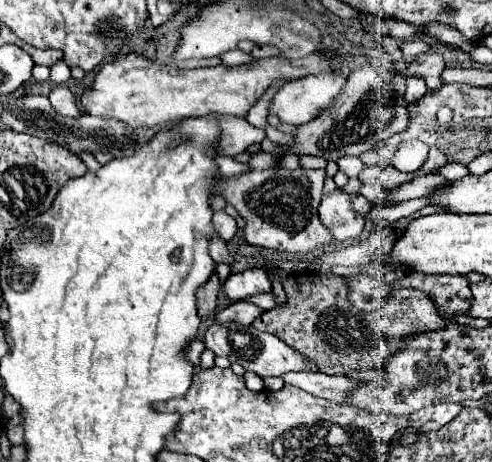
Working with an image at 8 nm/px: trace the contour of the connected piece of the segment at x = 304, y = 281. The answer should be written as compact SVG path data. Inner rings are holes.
M295 272L289 280L285 280L285 292L287 292L287 304L281 308L273 308L263 312L255 322L253 328L261 332L269 332L277 338L281 338L287 346L297 350L305 360L317 362L319 372L323 374L347 374L349 370L367 370L367 368L385 368L387 360L393 356L395 350L401 348L399 336L425 332L425 330L437 330L445 326L445 320L437 316L431 300L419 292L419 290L393 290L393 298L383 308L383 318L377 314L367 314L355 310L347 300L347 278L343 276L307 276L309 272L301 274Z

